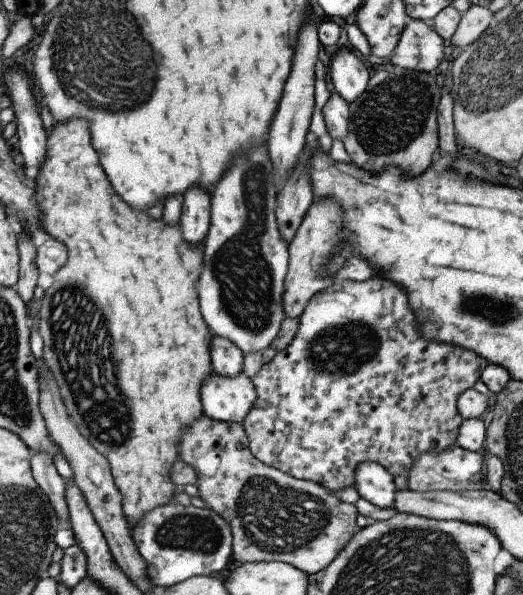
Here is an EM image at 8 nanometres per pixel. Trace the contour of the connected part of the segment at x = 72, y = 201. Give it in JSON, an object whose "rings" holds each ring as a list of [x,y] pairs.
{"rings":[[[70,118],[63,122],[54,120],[52,130],[47,137],[46,159],[42,167],[39,167],[40,171],[36,178],[35,200],[41,213],[41,228],[50,237],[62,241],[68,247],[68,261],[56,271],[54,283],[45,290],[39,301],[39,304],[42,303],[42,307],[39,307],[39,331],[43,339],[43,359],[47,368],[54,374],[67,412],[74,420],[76,427],[92,444],[92,447],[108,460],[113,480],[123,495],[122,505],[125,518],[129,525],[134,527],[144,513],[175,500],[176,485],[172,483],[170,470],[172,464],[179,459],[178,439],[185,432],[186,425],[204,414],[199,391],[202,380],[212,372],[209,356],[212,333],[199,308],[197,281],[203,267],[205,242],[189,244],[183,238],[179,223],[170,225],[163,220],[163,217],[148,217],[146,209],[142,211],[140,208],[133,208],[116,193],[92,145],[91,125],[87,119]]]}

